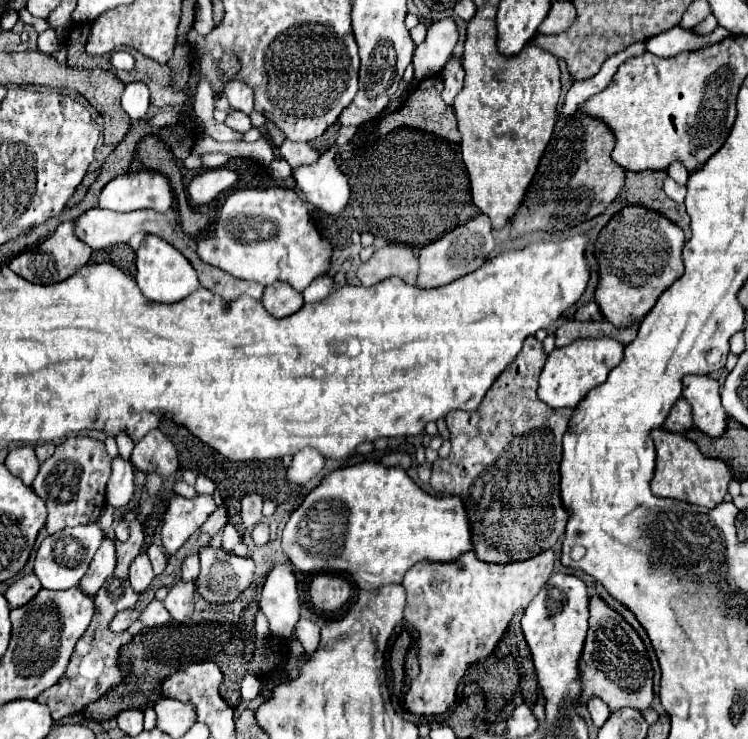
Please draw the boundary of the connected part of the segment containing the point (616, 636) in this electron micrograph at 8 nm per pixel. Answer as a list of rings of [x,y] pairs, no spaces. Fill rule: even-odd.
[[[598,595],[590,597],[590,629],[582,653],[582,705],[590,697],[602,697],[612,711],[622,707],[646,709],[654,699],[652,665],[638,633],[620,613],[610,609]]]

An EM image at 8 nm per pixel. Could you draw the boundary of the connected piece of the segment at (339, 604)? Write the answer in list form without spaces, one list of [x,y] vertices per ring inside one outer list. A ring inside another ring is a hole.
[[[318,573],[310,579],[308,585],[310,603],[320,611],[340,611],[352,593],[352,585],[346,577],[330,575],[330,573]]]

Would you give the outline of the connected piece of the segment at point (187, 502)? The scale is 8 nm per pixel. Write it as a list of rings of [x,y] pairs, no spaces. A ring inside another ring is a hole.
[[[198,493],[192,499],[186,499],[182,495],[172,495],[160,531],[166,553],[174,555],[214,511],[216,503],[212,495]]]

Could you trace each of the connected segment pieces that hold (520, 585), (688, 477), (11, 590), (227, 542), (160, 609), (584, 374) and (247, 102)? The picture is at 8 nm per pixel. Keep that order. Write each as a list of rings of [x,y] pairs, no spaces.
[[[472,551],[454,565],[414,565],[402,581],[406,589],[404,619],[418,631],[420,673],[410,683],[404,709],[412,715],[440,715],[456,703],[458,683],[468,667],[488,657],[508,629],[518,609],[530,605],[546,585],[554,567],[554,551],[506,565],[480,561]]]
[[[656,427],[652,431],[652,439],[656,445],[656,471],[652,479],[654,495],[678,499],[702,507],[716,507],[718,503],[724,501],[726,487],[732,479],[732,473],[724,461],[704,457],[696,443],[692,443],[680,433],[670,433],[662,427]]]
[[[30,573],[30,575],[18,579],[14,585],[8,587],[8,591],[6,591],[6,601],[10,603],[12,609],[16,609],[16,607],[26,605],[28,601],[32,601],[32,599],[38,595],[40,589],[42,589],[42,587],[40,587],[38,577],[36,577],[34,573]]]
[[[228,523],[226,527],[224,527],[224,533],[222,533],[222,547],[226,549],[226,551],[230,551],[234,545],[238,545],[238,543],[242,543],[242,537],[238,535],[238,531],[234,529],[234,525],[232,523]]]
[[[154,599],[140,613],[140,619],[146,623],[146,627],[158,627],[158,625],[166,625],[170,621],[170,613],[166,611],[166,607],[164,607],[162,601]]]
[[[608,337],[594,339],[594,341],[576,341],[574,345],[568,345],[566,349],[554,349],[544,365],[544,371],[540,375],[540,387],[538,397],[552,409],[562,407],[576,407],[590,389],[602,385],[608,379],[610,369],[614,369],[622,361],[624,347]]]
[[[232,79],[228,85],[226,85],[226,91],[224,95],[228,97],[230,105],[242,113],[250,113],[254,111],[254,91],[240,79]]]

